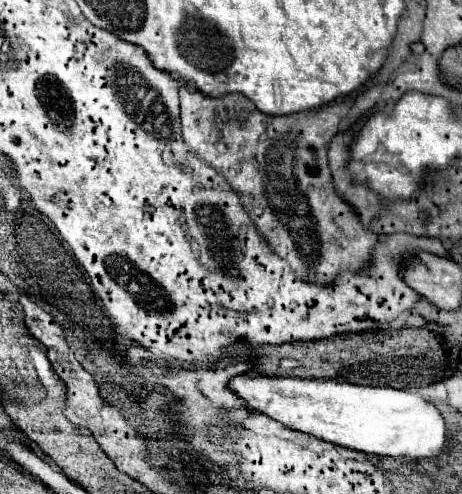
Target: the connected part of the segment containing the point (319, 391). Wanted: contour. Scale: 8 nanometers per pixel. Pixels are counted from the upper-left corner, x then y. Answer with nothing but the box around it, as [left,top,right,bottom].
[230,375,446,457]

